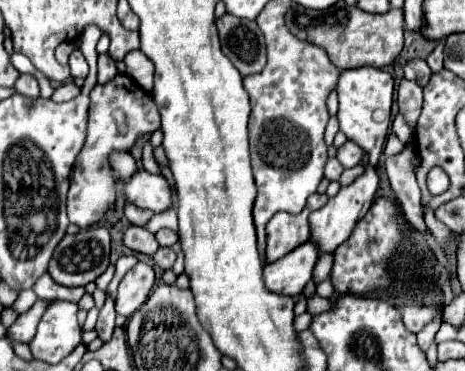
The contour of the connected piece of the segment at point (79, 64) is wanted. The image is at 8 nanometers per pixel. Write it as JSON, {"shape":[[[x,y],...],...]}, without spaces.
{"shape":[[[80,49],[72,51],[72,55],[68,59],[68,65],[70,65],[70,73],[72,73],[74,79],[88,75],[88,63],[86,63],[86,59],[84,59],[84,55],[82,55]]]}

